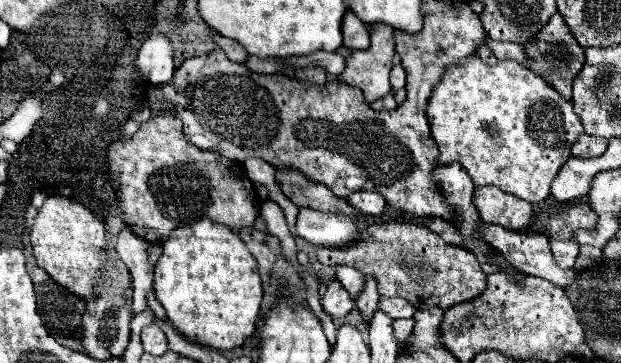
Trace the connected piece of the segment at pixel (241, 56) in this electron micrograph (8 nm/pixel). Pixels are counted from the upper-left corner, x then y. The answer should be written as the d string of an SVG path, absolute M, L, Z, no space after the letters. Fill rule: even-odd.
M217 33L213 35L213 39L215 39L215 43L225 51L225 55L227 55L231 61L235 61L235 63L245 63L245 61L247 61L249 53L241 47L239 41L235 41L235 39L227 39L227 37L217 35Z

